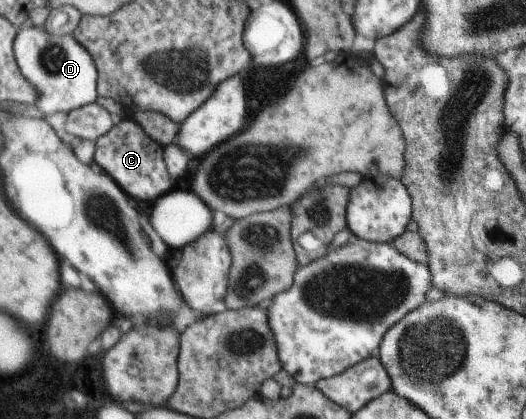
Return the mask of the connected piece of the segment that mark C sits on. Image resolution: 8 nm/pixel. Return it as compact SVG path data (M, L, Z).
M117 120L115 127L96 143L95 163L104 167L131 198L142 203L154 203L175 187L167 166L165 147L151 139L135 120Z

